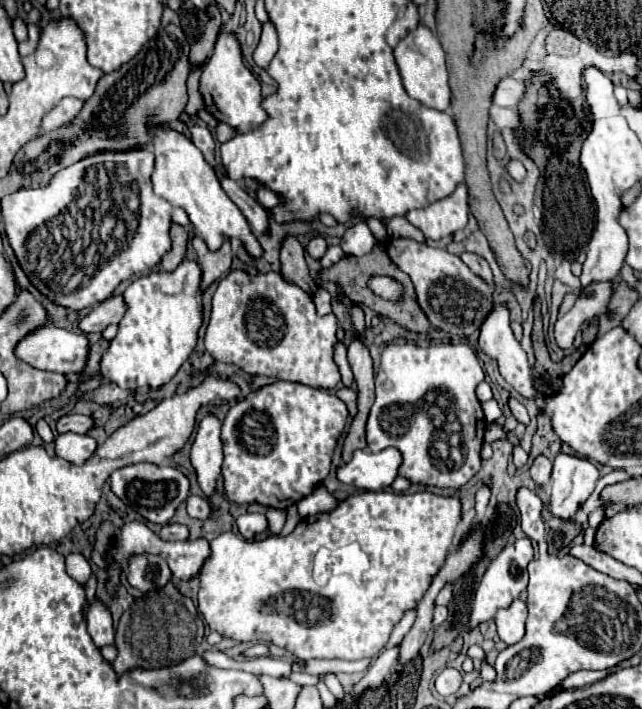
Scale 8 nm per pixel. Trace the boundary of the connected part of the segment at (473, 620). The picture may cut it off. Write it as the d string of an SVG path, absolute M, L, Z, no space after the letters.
M528 537L516 539L514 543L510 543L508 547L504 547L498 553L498 557L486 569L486 573L480 581L480 587L476 589L476 597L474 597L474 603L472 603L472 613L470 613L470 619L468 619L468 629L474 629L474 627L490 621L500 607L508 607L508 605L512 605L512 601L516 601L520 597L520 593L528 585L526 567L532 561L532 557L534 557L534 549L532 549L532 541Z

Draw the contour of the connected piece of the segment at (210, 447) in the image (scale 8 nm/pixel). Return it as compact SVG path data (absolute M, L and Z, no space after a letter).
M208 413L196 431L196 439L192 445L192 465L198 475L198 483L206 495L216 489L216 479L220 477L222 467L222 443L220 443L220 419Z

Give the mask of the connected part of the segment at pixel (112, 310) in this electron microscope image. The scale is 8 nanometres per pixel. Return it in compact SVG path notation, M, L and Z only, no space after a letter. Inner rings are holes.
M114 295L112 299L96 305L86 317L80 319L78 327L82 333L102 333L110 323L120 323L124 317L126 305L122 295Z

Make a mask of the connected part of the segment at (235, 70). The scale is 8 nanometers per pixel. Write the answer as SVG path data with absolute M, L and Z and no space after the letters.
M220 33L216 41L216 53L212 61L208 61L208 65L204 67L204 79L200 79L200 93L206 103L206 111L212 113L220 123L228 123L230 127L234 127L238 133L252 131L268 119L268 113L260 105L260 81L252 75L250 69L246 69L236 33Z

